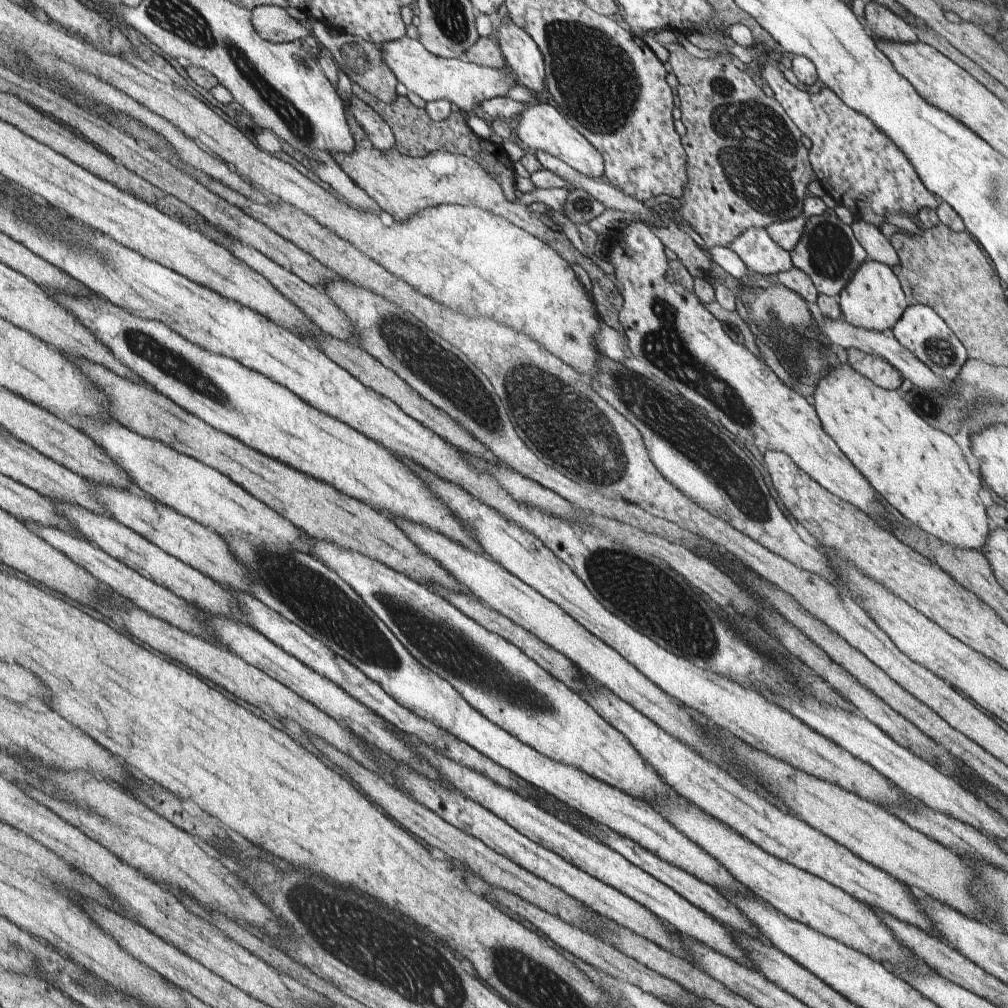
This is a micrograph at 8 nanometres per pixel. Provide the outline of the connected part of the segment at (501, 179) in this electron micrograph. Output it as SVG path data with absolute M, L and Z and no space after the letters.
M356 82L352 83L352 93L366 102L394 132L395 147L401 155L416 157L424 157L434 151L445 150L450 153L459 152L461 155L471 157L484 166L484 170L498 181L500 189L503 190L504 196L513 202L516 197L516 177L513 163L506 159L500 146L489 140L477 137L469 128L466 117L462 112L452 112L444 121L434 121L425 109L417 108L410 102L407 96L397 96L394 104L385 104L375 98L370 92L363 90Z

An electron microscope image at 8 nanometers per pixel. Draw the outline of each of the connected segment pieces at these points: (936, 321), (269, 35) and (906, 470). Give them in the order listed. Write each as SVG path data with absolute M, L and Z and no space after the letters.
M922 304L909 305L892 328L892 334L903 348L910 350L939 379L946 382L958 380L958 374L968 360L966 348L934 310Z
M277 5L256 6L252 11L252 28L256 29L264 40L274 43L302 40L310 32L296 22L284 8Z
M840 363L836 368L832 368L832 370L818 382L818 385L814 389L813 406L818 414L818 418L820 418L820 422L822 422L824 432L836 442L836 445L844 452L846 458L856 466L857 470L860 470L860 472L864 474L864 478L872 484L874 490L882 495L882 498L902 514L906 520L910 521L912 525L924 530L924 532L928 533L930 536L942 540L942 542L946 542L946 544L950 544L950 546L964 548L964 550L978 550L978 552L984 554L984 544L986 544L988 532L990 532L987 508L985 508L978 496L978 492L980 492L981 489L980 478L978 478L976 474L972 474L972 470L970 470L968 464L969 462L967 458L964 457L961 450L962 440L957 434L953 432L944 433L942 430L932 428L928 422L922 420L922 417L918 416L918 414L912 410L912 406L902 398L899 390L892 391L876 386L872 380L868 380L868 378L862 376L862 374L858 374L850 364Z

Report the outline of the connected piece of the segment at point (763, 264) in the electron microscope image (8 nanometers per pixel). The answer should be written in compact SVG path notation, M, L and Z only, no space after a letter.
M750 228L732 243L734 250L749 273L778 274L792 270L791 254L780 248L765 228Z

